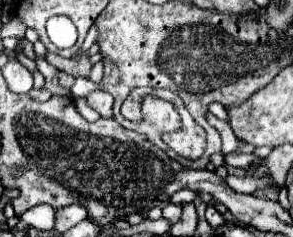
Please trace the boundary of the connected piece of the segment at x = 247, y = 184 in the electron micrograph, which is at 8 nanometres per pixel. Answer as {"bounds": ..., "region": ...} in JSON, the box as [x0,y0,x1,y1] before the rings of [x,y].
{"bounds":[225,175,274,194],"region":[[[229,175],[225,181],[231,189],[244,194],[253,194],[259,188],[274,185],[273,179],[270,176],[265,176],[264,178],[246,176],[242,179]]]}

